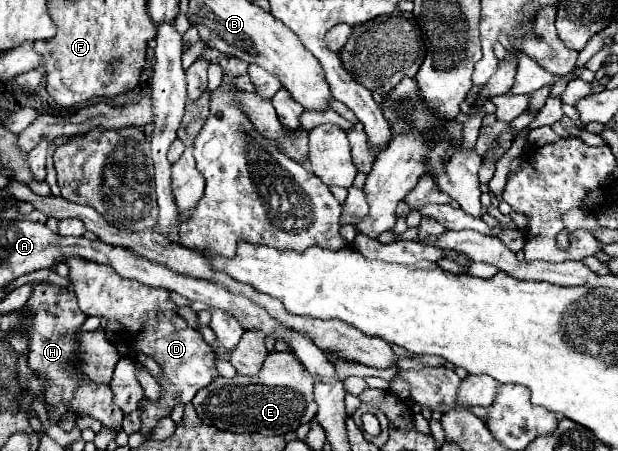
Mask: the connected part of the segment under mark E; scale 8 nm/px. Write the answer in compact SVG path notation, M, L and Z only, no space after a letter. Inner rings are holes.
M270 353L262 369L254 377L236 375L234 379L216 377L208 387L202 387L200 393L192 399L192 405L202 423L214 425L232 433L258 431L264 435L288 433L298 429L302 423L312 421L316 415L314 409L314 379L302 367L302 363L292 353ZM266 389L282 391L266 391Z

